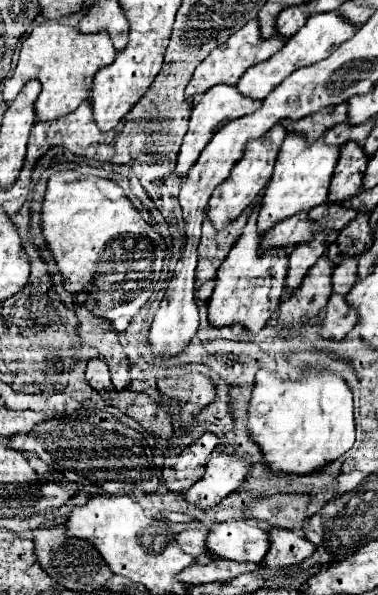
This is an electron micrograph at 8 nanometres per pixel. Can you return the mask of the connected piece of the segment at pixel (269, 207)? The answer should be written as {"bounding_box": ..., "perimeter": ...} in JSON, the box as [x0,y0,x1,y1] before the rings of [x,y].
{"bounding_box":[258,133,340,233],"perimeter":[[[288,133],[280,147],[272,179],[262,197],[258,231],[266,233],[274,223],[286,217],[298,211],[310,211],[312,207],[326,203],[326,193],[330,191],[330,177],[334,177],[334,165],[338,163],[338,153],[340,147],[326,143],[322,137],[310,143],[304,133]]]}

